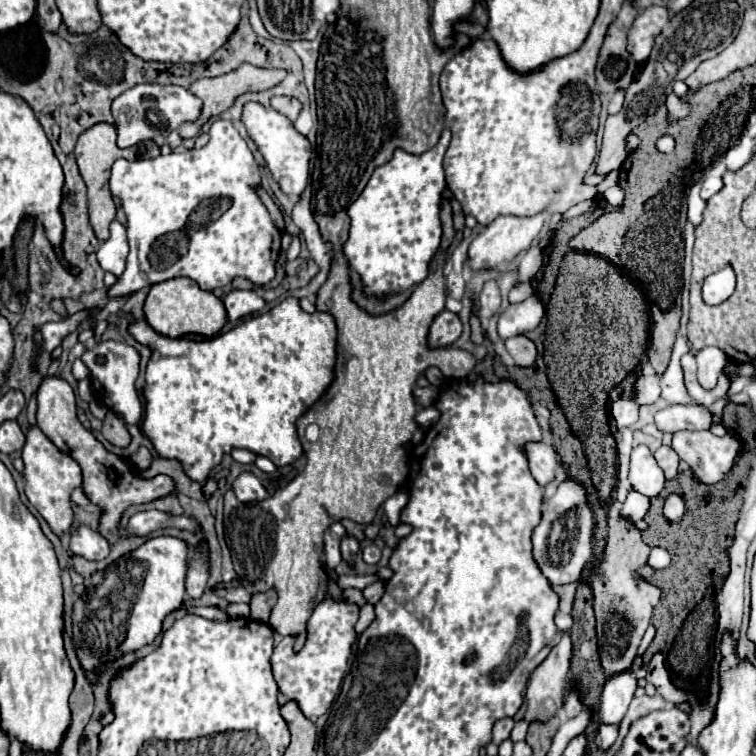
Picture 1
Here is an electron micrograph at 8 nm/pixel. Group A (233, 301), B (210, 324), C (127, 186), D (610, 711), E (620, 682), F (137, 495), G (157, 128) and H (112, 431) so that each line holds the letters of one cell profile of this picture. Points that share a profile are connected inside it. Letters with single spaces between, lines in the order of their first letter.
A
B
C
D E
F
G
H

